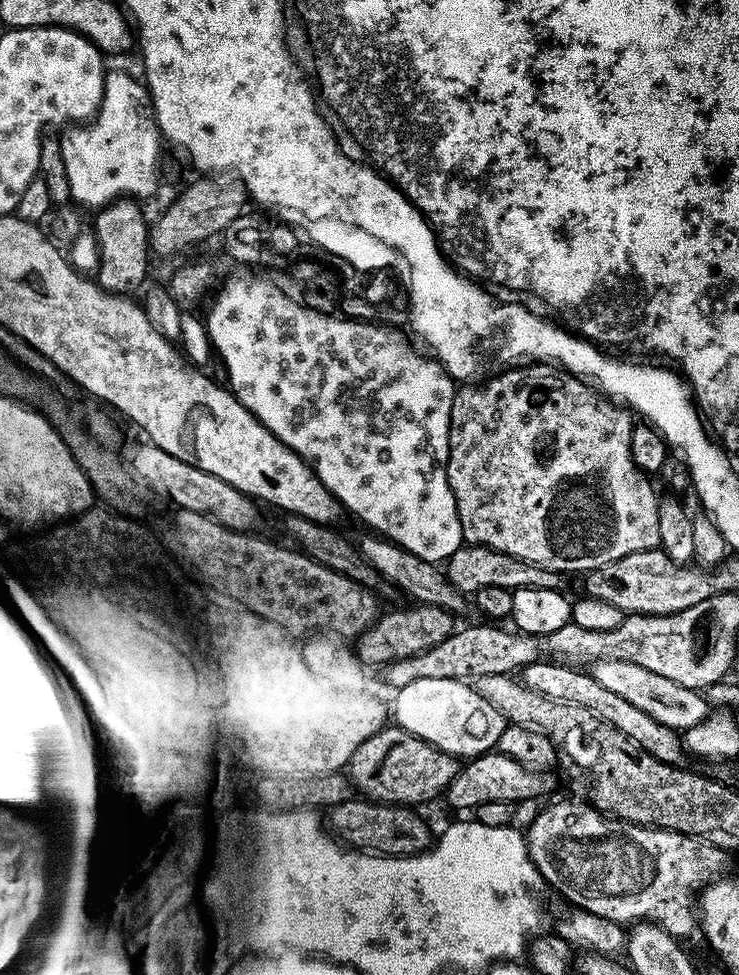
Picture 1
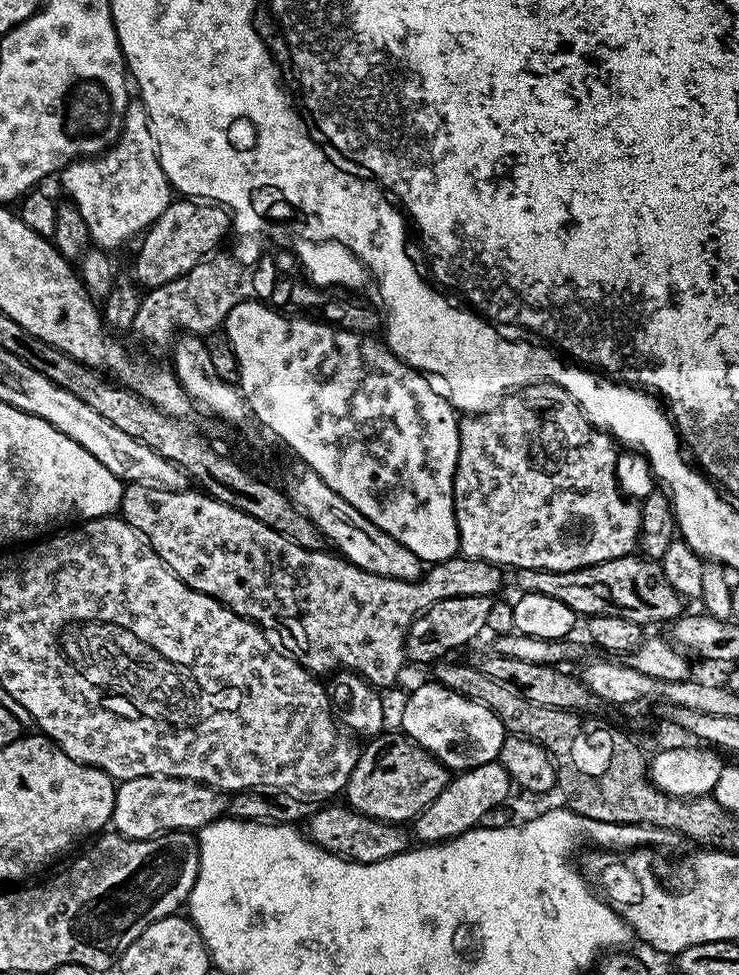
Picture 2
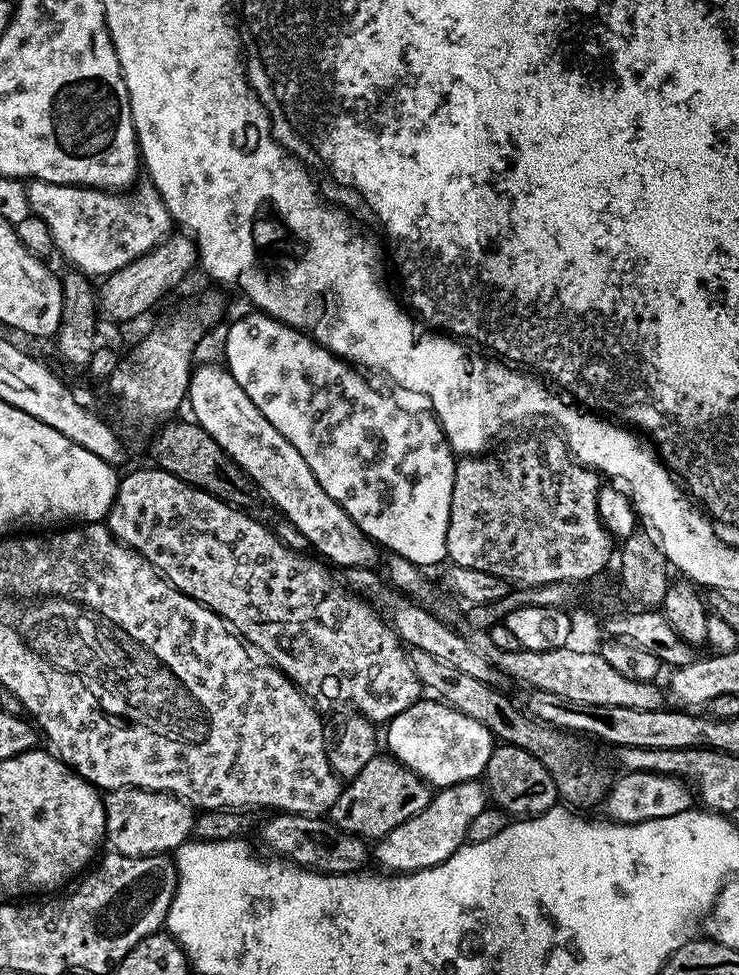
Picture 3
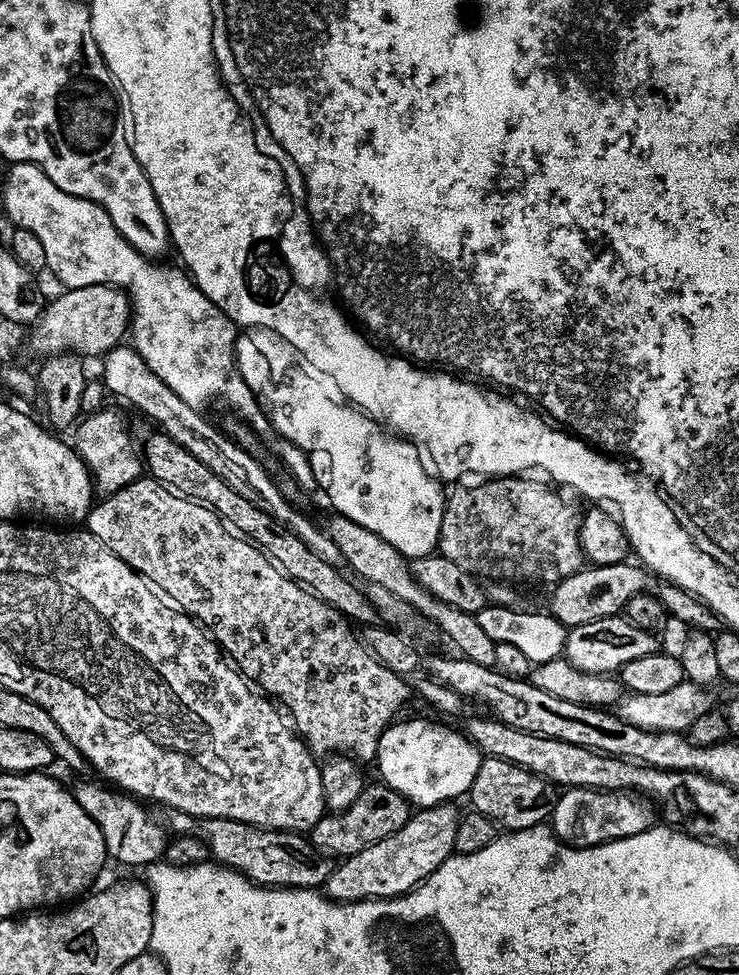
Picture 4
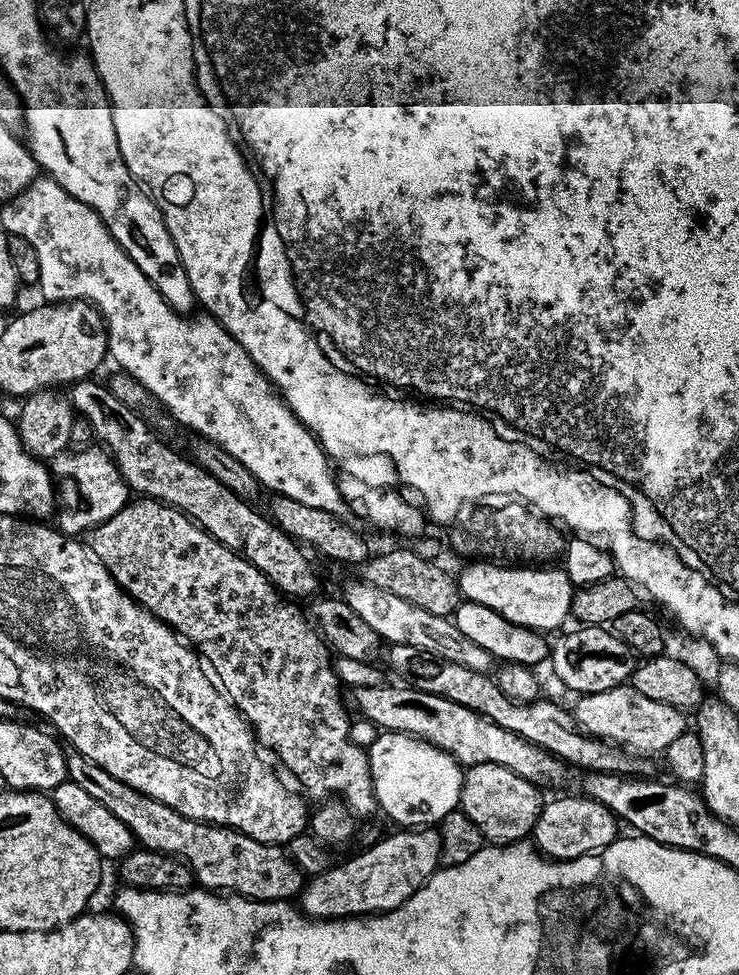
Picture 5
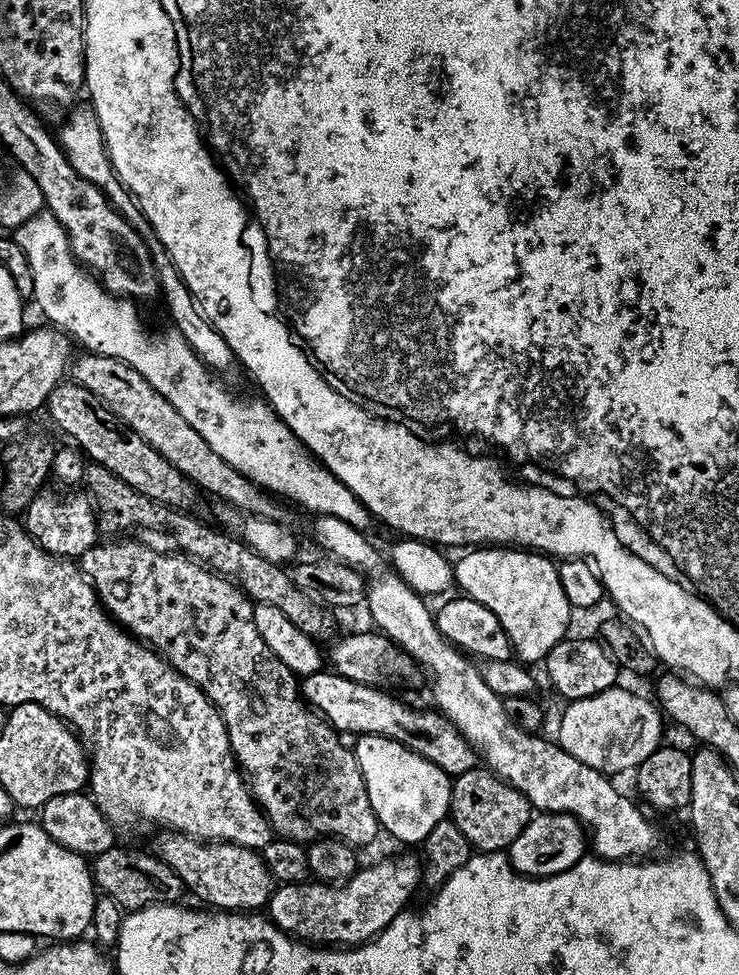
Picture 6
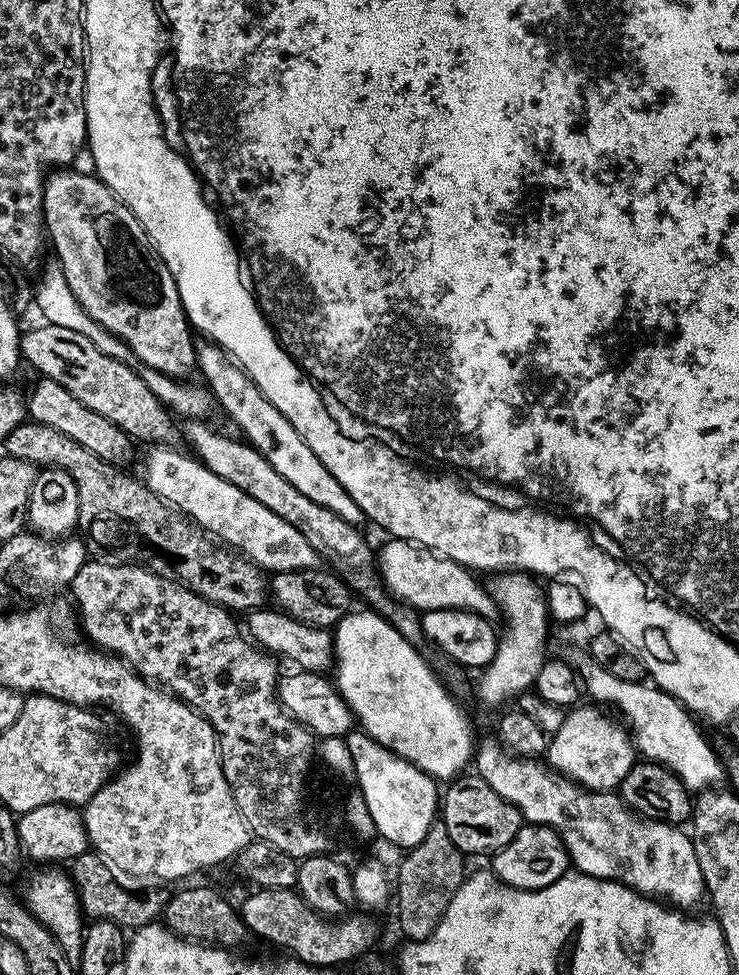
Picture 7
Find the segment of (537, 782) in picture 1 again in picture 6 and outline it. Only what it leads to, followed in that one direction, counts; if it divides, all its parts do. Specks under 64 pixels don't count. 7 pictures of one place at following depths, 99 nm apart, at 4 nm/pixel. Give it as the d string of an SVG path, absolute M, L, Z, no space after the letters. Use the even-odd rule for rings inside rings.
M400 856L396 861L380 860L369 868L357 867L355 874L339 886L319 882L280 884L268 900L266 915L289 936L313 946L367 944L409 907L408 899L421 884L421 861Z

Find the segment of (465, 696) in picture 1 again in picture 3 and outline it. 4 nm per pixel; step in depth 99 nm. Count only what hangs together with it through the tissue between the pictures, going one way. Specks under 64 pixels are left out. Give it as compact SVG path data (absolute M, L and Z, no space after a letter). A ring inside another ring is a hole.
M421 698L418 703L402 710L402 714L387 721L387 728L389 748L387 751L436 790L449 788L458 782L483 777L494 747L492 732L486 730L486 726L482 726L482 722L474 722L474 718L466 718L466 714L462 714L456 708L451 708L436 698Z

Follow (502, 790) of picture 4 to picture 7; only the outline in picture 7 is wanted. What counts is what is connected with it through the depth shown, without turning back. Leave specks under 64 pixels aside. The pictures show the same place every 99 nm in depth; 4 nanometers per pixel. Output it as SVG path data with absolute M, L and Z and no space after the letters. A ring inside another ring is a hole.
M464 774L445 788L448 789L445 792L443 789L442 792L442 823L460 852L498 853L510 843L514 834L518 834L518 830L522 827L519 810L510 802L506 802L502 794L490 790L490 786L481 776Z

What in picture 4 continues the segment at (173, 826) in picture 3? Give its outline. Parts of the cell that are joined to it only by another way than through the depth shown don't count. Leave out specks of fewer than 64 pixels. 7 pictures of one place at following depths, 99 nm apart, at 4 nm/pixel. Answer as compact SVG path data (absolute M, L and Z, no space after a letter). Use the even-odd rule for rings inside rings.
M80 784L74 788L78 806L98 822L98 830L102 830L102 838L106 838L106 850L109 857L120 864L144 864L151 866L163 857L170 839L163 823L156 820L143 808L139 799L120 790L100 784ZM101 784L101 785L100 785ZM108 787L108 788L103 788ZM112 791L112 792L111 792ZM141 804L141 805L140 805Z

